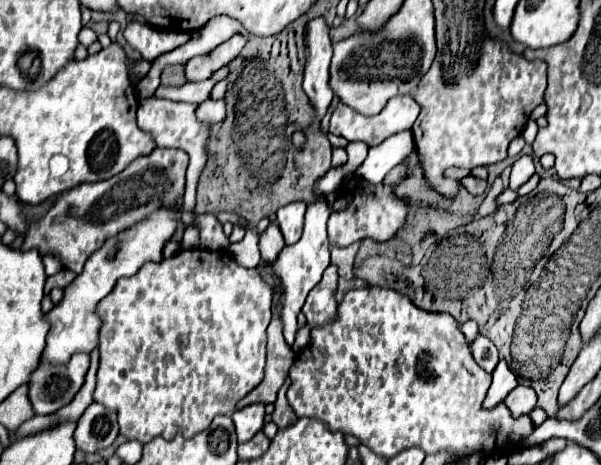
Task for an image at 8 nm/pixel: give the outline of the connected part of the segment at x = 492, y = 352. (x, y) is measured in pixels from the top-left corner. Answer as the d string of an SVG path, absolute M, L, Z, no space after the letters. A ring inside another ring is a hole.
M478 336L474 344L470 344L470 350L472 350L472 356L476 360L478 366L482 366L486 372L492 372L498 364L498 350L496 346L484 338L484 336Z

